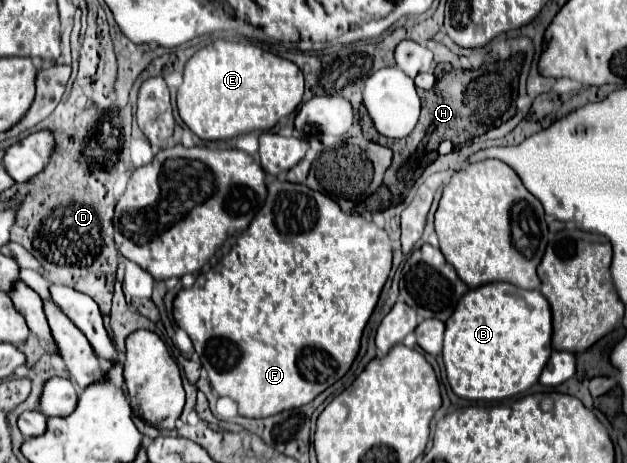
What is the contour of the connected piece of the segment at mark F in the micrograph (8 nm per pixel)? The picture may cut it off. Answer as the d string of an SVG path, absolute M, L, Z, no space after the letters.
M274 180L268 184L266 204L256 214L256 218L248 226L248 230L242 232L236 246L230 250L230 254L222 258L222 262L216 266L214 272L200 274L192 288L186 288L176 296L174 318L176 318L176 324L188 332L188 336L194 344L194 350L198 352L202 366L208 372L210 384L218 392L218 396L228 396L228 398L236 400L238 414L242 414L246 418L274 416L282 410L298 408L298 406L312 402L318 394L322 394L326 388L330 388L336 380L340 380L350 370L350 366L360 350L362 332L378 304L378 298L380 298L380 292L388 280L390 268L392 268L392 246L390 246L388 234L382 228L378 228L374 222L364 220L362 216L344 214L332 198L328 198L326 194L314 192L304 184Z

